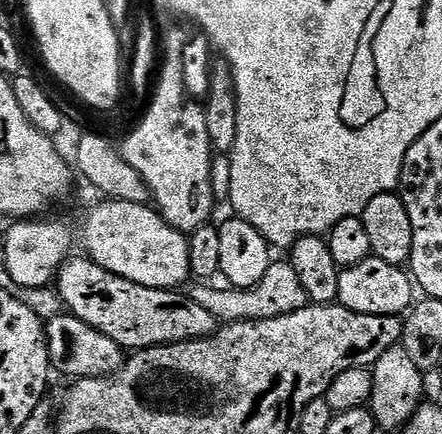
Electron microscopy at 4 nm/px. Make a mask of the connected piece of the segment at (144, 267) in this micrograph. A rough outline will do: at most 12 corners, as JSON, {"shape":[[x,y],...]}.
{"shape":[[110,198],[83,224],[90,259],[141,286],[188,283],[188,237]]}

